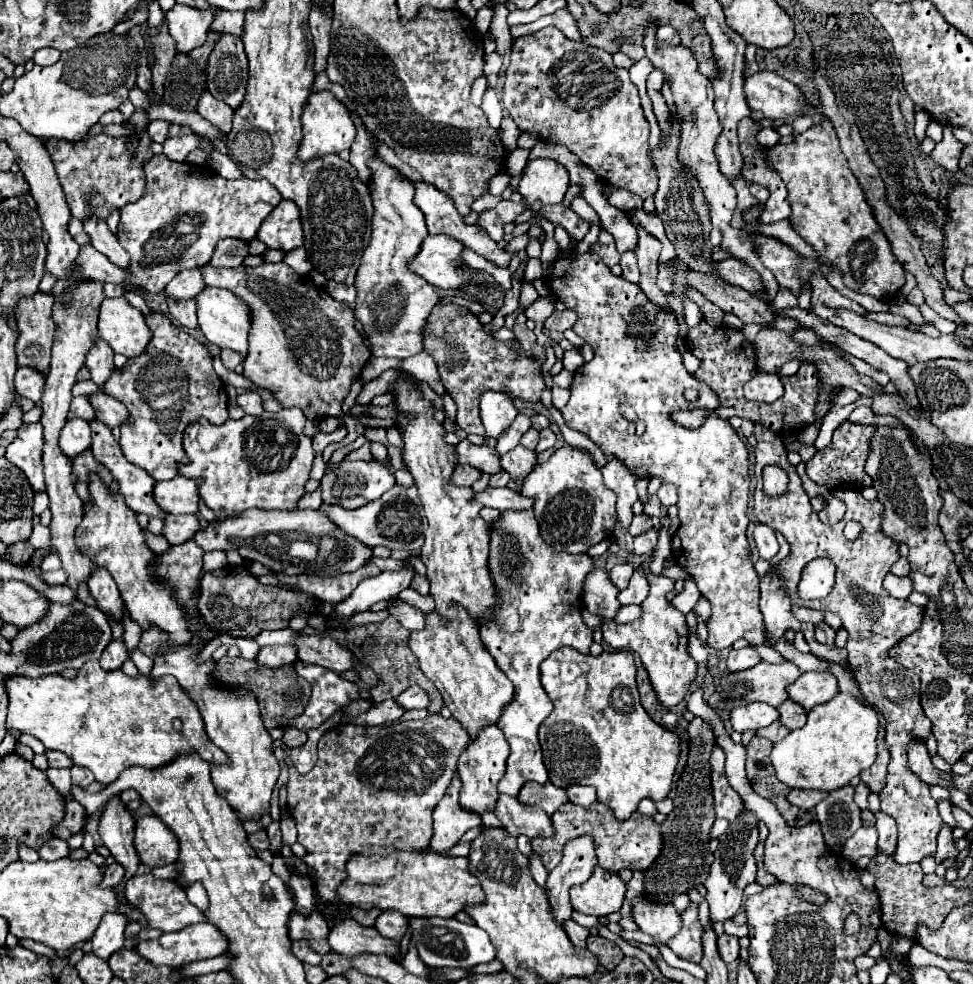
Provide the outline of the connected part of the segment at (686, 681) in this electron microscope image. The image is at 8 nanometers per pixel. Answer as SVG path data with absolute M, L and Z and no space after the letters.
M645 568L645 576L651 586L651 592L649 592L647 600L641 604L643 616L629 624L615 624L613 620L603 622L603 640L611 648L629 648L631 652L639 654L639 658L649 674L657 702L663 708L671 710L691 694L689 688L697 678L697 664L687 652L689 630L685 624L685 616L677 608L673 608L665 598L665 594L669 590L673 590L673 580L665 578L665 576L655 576L655 574L651 574L649 568Z

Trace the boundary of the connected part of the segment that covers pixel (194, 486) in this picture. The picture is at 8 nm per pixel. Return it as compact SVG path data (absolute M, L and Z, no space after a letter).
M177 476L155 484L155 502L169 514L197 514L199 510L199 480Z

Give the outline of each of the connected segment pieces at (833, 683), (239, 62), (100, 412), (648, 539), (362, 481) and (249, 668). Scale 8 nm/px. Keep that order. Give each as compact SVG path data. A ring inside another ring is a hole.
M805 672L789 688L789 698L799 702L805 710L829 702L837 692L837 678L831 672Z
M219 34L221 40L217 42L215 50L209 56L207 62L207 90L221 102L229 104L233 110L239 108L245 96L245 86L247 86L247 56L243 50L243 42L239 36L227 36Z
M97 392L97 394L89 396L89 400L91 400L93 408L97 410L97 420L107 424L111 430L123 426L129 420L129 412L119 400L115 400L111 396L105 396L103 392Z
M651 528L647 532L643 532L643 536L635 536L635 554L641 556L641 554L647 554L647 552L653 552L655 550L655 544L657 544L657 530Z
M343 458L335 470L331 470L331 466L327 466L327 470L321 478L321 498L323 498L323 504L335 504L335 506L341 506L347 510L355 510L355 508L361 508L361 506L377 500L393 486L395 486L395 478L377 460L365 462L365 460L345 460Z
M221 658L217 662L217 678L227 684L229 688L245 688L251 690L261 706L261 718L263 724L271 728L283 728L287 726L285 720L291 720L299 714L303 714L303 708L307 706L307 700L311 696L311 686L307 680L295 674L293 664L283 668L263 668L261 664L255 664L255 660L245 658Z

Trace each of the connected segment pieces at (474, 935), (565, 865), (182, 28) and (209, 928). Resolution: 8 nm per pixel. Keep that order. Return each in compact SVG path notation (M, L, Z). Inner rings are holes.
M409 918L409 926L419 958L429 968L473 968L495 958L495 946L487 932L475 924L463 924L455 918Z
M593 836L575 838L563 846L563 858L559 866L549 872L547 878L549 904L559 924L571 918L573 912L569 904L569 888L575 884L583 884L591 876L595 864L597 864L597 856L595 856Z
M175 4L167 14L167 28L175 40L177 52L191 52L197 46L205 44L209 24L213 14L209 10L187 8L183 4Z
M193 924L193 926L187 926L179 932L171 932L171 934L163 934L161 938L157 940L145 940L145 942L139 942L137 948L135 948L147 962L155 964L155 966L173 966L173 968L179 968L179 966L185 966L185 964L191 964L191 962L197 962L197 960L207 960L207 958L215 958L219 954L225 954L227 952L227 940L223 940L223 932L219 932L219 928L215 928L213 924Z

